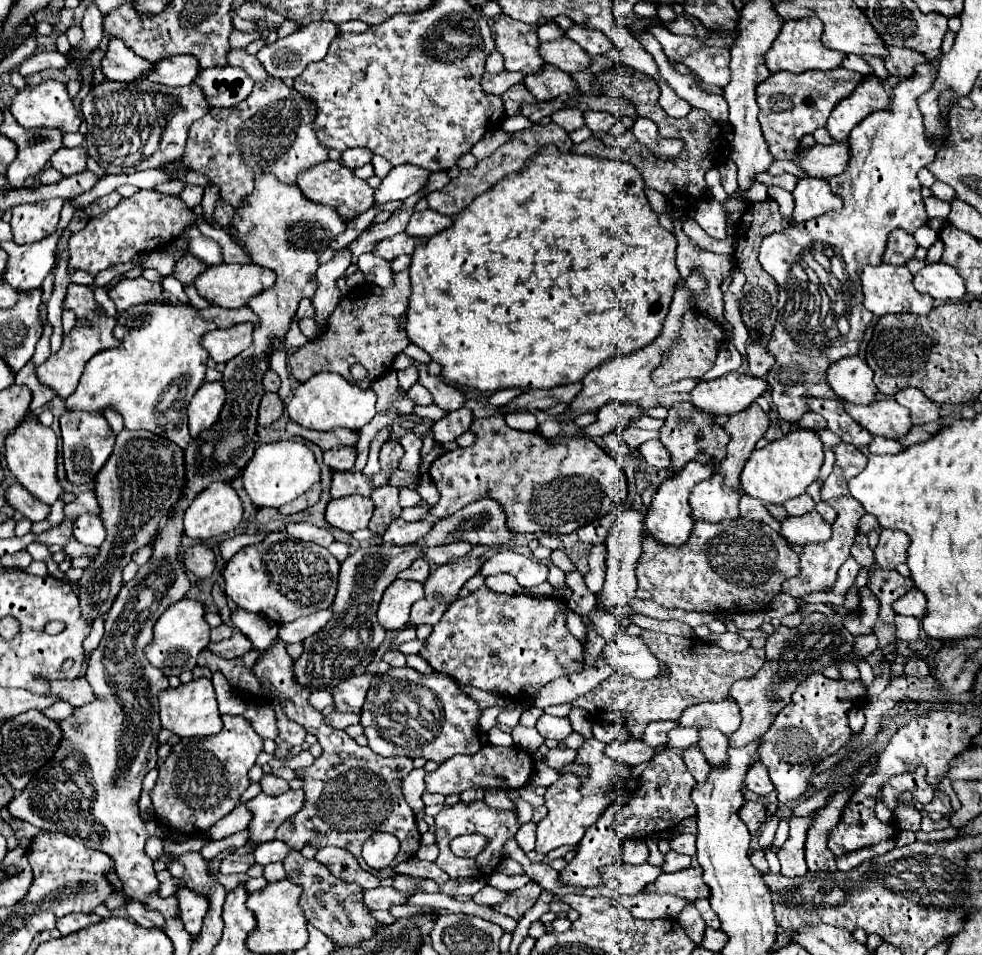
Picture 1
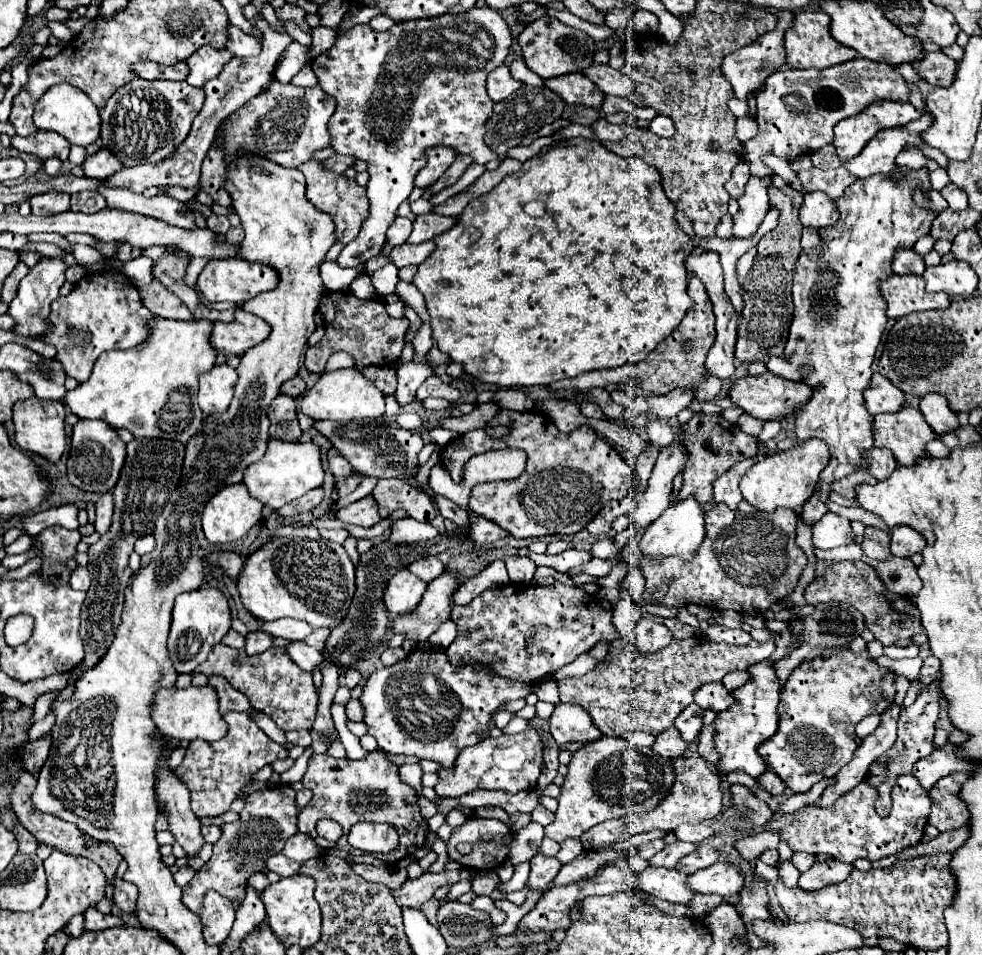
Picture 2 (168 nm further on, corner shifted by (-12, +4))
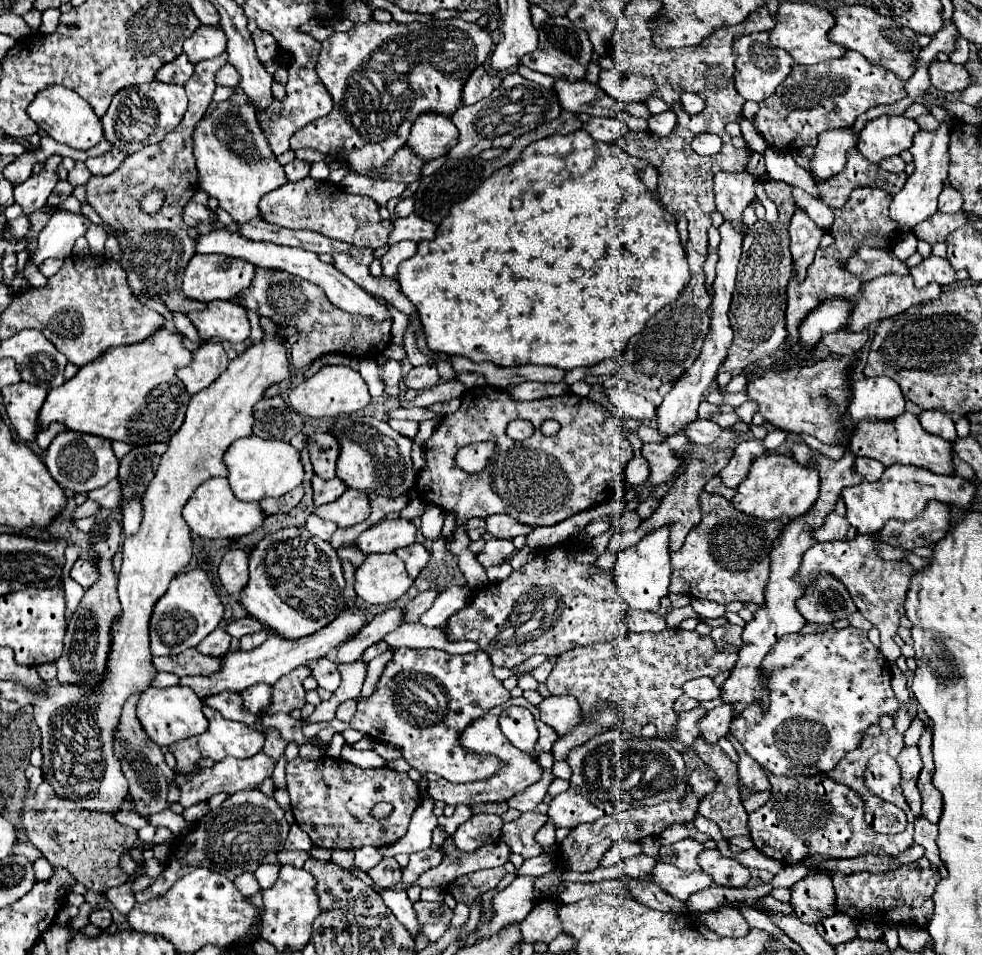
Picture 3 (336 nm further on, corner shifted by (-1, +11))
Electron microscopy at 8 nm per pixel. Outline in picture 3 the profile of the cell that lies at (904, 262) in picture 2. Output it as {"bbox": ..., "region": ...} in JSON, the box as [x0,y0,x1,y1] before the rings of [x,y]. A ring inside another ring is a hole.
{"bbox":[848,247,908,281],"region":[[[860,247],[850,263],[848,263],[848,271],[852,275],[858,275],[862,281],[870,281],[874,277],[886,275],[886,273],[898,273],[898,275],[906,275],[908,273],[908,265],[904,261],[900,261],[892,249],[872,249],[872,247]]]}

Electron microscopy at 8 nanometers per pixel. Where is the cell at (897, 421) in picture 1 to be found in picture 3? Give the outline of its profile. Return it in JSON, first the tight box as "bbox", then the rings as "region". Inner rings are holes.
{"bbox":[850,411,954,475],"region":[[[904,411],[900,417],[888,419],[888,421],[880,421],[880,419],[858,421],[852,431],[852,437],[850,437],[850,447],[856,455],[872,457],[872,459],[884,463],[884,467],[900,463],[900,465],[924,467],[924,469],[936,471],[940,475],[948,475],[954,471],[952,459],[950,459],[952,445],[946,443],[942,437],[924,431],[922,425],[918,423],[918,417],[908,411]]]}

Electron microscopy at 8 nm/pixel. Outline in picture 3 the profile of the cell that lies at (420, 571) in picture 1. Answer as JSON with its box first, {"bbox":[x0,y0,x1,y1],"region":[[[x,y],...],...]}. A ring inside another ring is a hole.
{"bbox":[394,543,430,579],"region":[[[412,543],[408,547],[402,547],[402,549],[394,551],[394,553],[406,563],[406,571],[408,571],[408,575],[412,579],[422,571],[422,567],[430,559],[430,551],[424,545],[420,545],[420,543]]]}

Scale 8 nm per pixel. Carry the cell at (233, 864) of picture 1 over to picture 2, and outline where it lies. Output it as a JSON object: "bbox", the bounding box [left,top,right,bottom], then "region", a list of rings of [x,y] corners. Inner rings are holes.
{"bbox":[267,854,303,876],"region":[[[277,854],[267,860],[267,870],[277,872],[279,876],[295,876],[301,872],[301,866],[303,866],[301,862],[293,862],[293,860],[285,858],[283,854]]]}

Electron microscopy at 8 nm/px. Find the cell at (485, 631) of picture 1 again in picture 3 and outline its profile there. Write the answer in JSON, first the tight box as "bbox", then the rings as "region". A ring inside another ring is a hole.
{"bbox":[446,545,628,669],"region":[[[558,545],[554,549],[540,549],[540,553],[530,563],[518,571],[512,571],[504,581],[488,583],[482,591],[476,591],[474,599],[448,619],[446,637],[448,641],[474,641],[490,655],[496,667],[512,669],[536,653],[558,657],[574,647],[590,645],[596,641],[612,641],[628,635],[624,611],[626,603],[618,599],[614,573],[600,571],[594,565],[578,565],[568,557],[568,547]]]}

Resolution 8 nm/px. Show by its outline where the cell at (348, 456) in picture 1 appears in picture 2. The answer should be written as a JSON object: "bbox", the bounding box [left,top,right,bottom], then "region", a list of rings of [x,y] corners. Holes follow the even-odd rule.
{"bbox":[327,448,353,478],"region":[[[335,448],[329,450],[327,460],[329,460],[329,470],[333,472],[335,478],[347,478],[347,476],[353,474],[353,468],[349,466],[349,462]]]}

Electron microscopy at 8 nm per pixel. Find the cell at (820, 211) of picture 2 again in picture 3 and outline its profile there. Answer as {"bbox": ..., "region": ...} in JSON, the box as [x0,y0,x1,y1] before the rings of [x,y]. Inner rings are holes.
{"bbox":[788,207,824,279],"region":[[[800,207],[792,215],[788,231],[790,231],[790,251],[794,255],[794,269],[796,275],[804,279],[808,265],[814,261],[814,253],[820,245],[824,231]]]}

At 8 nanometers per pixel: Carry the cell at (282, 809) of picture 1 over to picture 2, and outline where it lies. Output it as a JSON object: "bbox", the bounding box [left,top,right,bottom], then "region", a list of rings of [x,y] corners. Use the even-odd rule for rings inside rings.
{"bbox":[183,786,297,914],"region":[[[275,786],[253,792],[245,800],[239,820],[221,826],[221,838],[213,844],[211,860],[199,872],[195,872],[187,886],[183,886],[183,904],[191,908],[191,912],[199,914],[201,898],[211,888],[231,900],[243,902],[249,876],[263,872],[265,858],[279,854],[293,834],[297,834],[295,790],[291,786]]]}

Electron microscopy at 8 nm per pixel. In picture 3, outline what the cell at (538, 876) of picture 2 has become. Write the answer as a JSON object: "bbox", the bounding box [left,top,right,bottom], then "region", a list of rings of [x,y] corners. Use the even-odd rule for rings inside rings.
{"bbox":[501,811,548,859],"region":[[[526,811],[516,821],[504,823],[501,839],[510,846],[513,853],[525,859],[538,857],[542,853],[542,847],[536,843],[534,833],[546,821],[548,821],[546,815],[540,815],[536,811]]]}

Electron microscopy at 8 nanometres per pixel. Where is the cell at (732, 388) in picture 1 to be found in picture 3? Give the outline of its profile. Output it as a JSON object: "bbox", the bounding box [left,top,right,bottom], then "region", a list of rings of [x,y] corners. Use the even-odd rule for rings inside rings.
{"bbox":[746,355,854,445],"region":[[[832,355],[814,365],[794,367],[784,373],[768,371],[746,385],[746,395],[758,403],[758,413],[772,425],[792,433],[808,433],[826,445],[838,445],[848,441],[846,431],[850,433],[854,427],[854,421],[844,415],[852,387],[846,379],[848,363],[850,359]]]}

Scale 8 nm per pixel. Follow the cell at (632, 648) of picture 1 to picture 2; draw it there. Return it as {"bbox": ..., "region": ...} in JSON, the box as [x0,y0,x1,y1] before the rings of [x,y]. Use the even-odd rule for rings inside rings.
{"bbox":[637,618,673,652],"region":[[[641,618],[637,622],[637,646],[641,652],[657,652],[657,650],[663,650],[673,634],[669,632],[669,628],[661,622],[655,622],[651,618]]]}

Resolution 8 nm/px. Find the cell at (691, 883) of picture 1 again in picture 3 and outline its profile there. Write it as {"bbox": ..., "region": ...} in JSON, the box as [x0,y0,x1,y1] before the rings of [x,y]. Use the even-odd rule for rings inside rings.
{"bbox":[698,851,750,887],"region":[[[702,851],[698,855],[698,865],[714,879],[720,887],[744,887],[750,881],[750,871],[736,859],[722,855],[720,851]]]}

